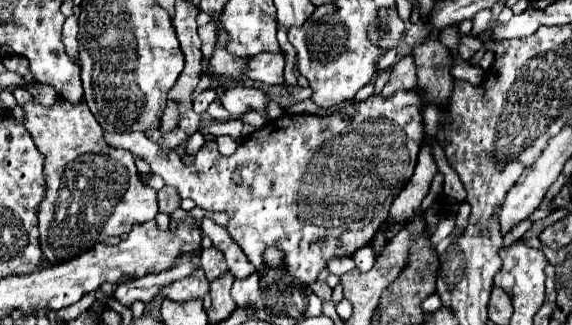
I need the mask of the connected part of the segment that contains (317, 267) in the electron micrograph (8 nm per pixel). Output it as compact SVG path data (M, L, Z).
M396 91L390 99L384 99L380 95L376 97L368 97L366 101L360 101L360 103L354 103L354 105L346 105L344 107L344 115L342 113L334 113L330 117L318 117L318 115L282 115L280 119L276 121L268 121L266 127L254 131L252 135L248 135L240 147L236 149L234 155L230 157L224 157L216 143L214 141L208 141L202 145L202 149L198 151L198 155L194 157L194 161L190 165L182 163L180 161L180 155L176 151L172 151L172 155L160 155L160 149L156 147L156 143L152 143L144 133L108 133L104 131L104 141L110 145L110 147L118 147L118 149L128 149L132 155L138 155L142 157L150 167L152 167L152 173L160 175L166 185L172 185L176 187L178 195L180 197L188 197L192 199L198 207L206 209L206 211L224 211L230 215L230 225L228 225L228 233L232 235L232 239L236 239L236 243L240 243L240 247L244 247L244 253L248 255L248 259L252 261L252 265L256 269L262 269L264 263L262 263L262 255L264 255L264 249L266 247L278 247L282 253L284 253L284 265L288 267L288 271L302 283L310 283L316 279L316 275L326 267L328 259L330 257L350 257L358 247L370 243L370 239L374 237L376 229L386 221L388 217L388 211L392 207L392 201L398 197L398 193L402 191L402 187L408 183L408 179L412 177L414 173L414 167L416 167L416 159L418 159L418 151L420 151L420 141L422 141L422 135L424 135L424 125L422 125L422 115L420 115L420 109L424 107L424 99L420 99L418 91Z

